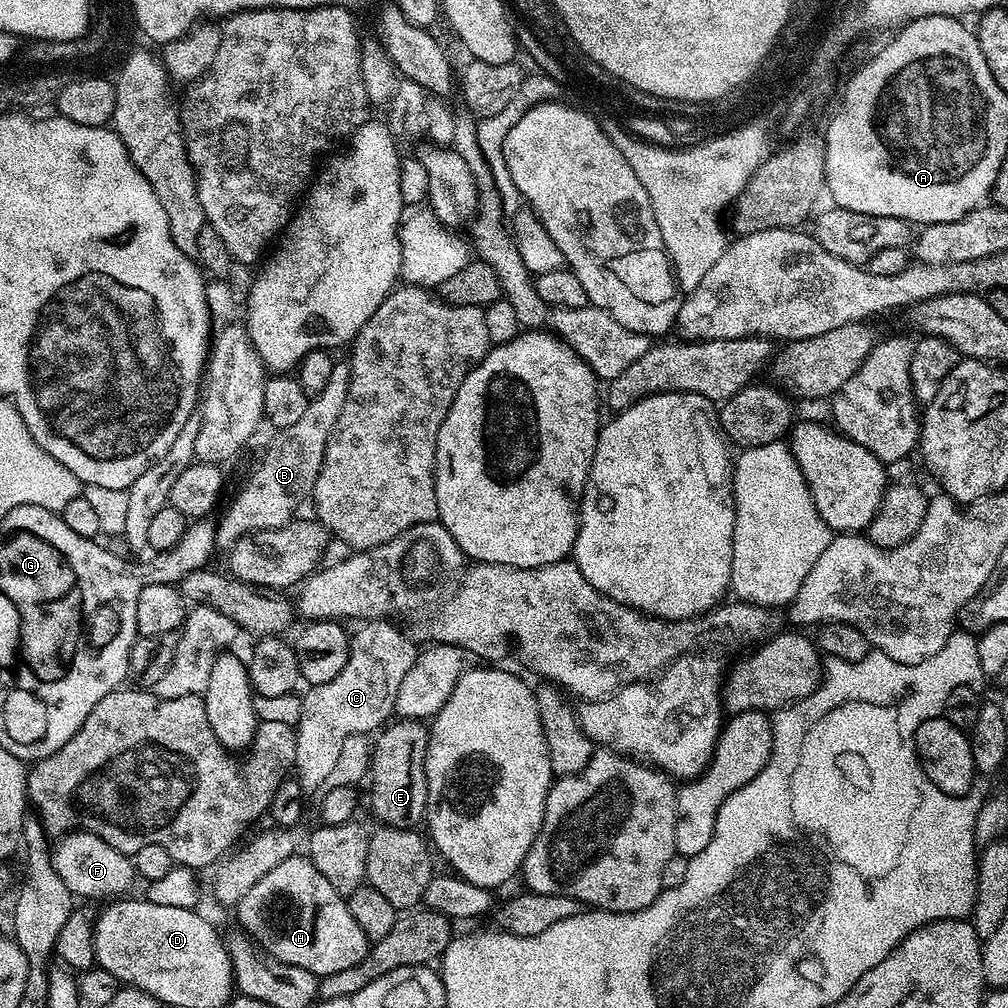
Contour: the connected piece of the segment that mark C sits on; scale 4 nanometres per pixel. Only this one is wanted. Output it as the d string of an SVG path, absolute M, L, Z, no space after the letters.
M369 620L357 628L360 629L351 633L346 666L342 666L342 671L330 678L330 682L311 685L308 693L302 696L302 718L294 726L294 772L301 788L308 794L312 794L315 788L320 790L325 787L324 779L337 764L342 742L347 737L360 733L372 734L389 723L396 707L398 686L402 686L402 678L406 678L410 666L414 666L416 661L418 648L413 637L395 628L392 622Z

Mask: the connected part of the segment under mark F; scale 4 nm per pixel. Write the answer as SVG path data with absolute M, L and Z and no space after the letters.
M77 830L59 837L52 848L52 861L54 870L58 870L58 878L66 882L66 886L76 898L80 896L116 898L127 893L124 891L131 886L132 880L137 879L133 861L125 853L114 850L110 842L106 842L93 832Z

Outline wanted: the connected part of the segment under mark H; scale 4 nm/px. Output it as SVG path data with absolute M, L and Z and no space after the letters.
M297 854L278 862L270 874L262 874L235 905L243 933L268 955L290 966L310 970L316 977L358 966L366 958L370 941L354 922L348 902L313 866L307 855Z

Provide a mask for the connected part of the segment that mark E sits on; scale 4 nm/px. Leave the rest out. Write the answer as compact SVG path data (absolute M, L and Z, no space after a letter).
M396 718L375 737L377 740L371 745L372 812L380 819L381 825L415 829L416 823L425 819L428 810L428 730L429 725L423 720Z

